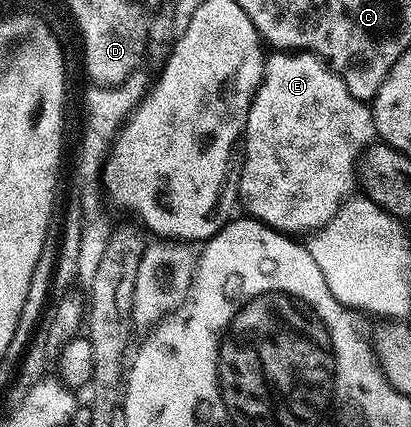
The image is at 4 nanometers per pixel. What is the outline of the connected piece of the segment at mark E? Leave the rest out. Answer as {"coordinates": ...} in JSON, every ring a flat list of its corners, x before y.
{"coordinates":[[276,51,264,62,264,77,252,100,242,134,244,166,240,169,240,197,249,214,285,235,311,234,336,217,358,181,358,162,377,136,372,110,346,87,343,76,329,62,307,51]]}

